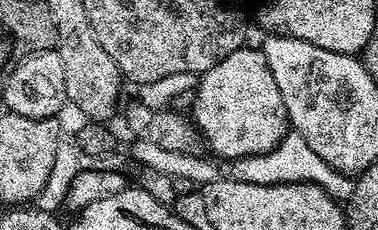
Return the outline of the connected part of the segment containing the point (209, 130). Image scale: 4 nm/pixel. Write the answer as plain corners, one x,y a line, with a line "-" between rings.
247,49
229,52
225,60
213,64
198,79
193,91
193,121
206,138
210,153
220,159
234,160
269,152
289,130
286,106
266,56
262,49

